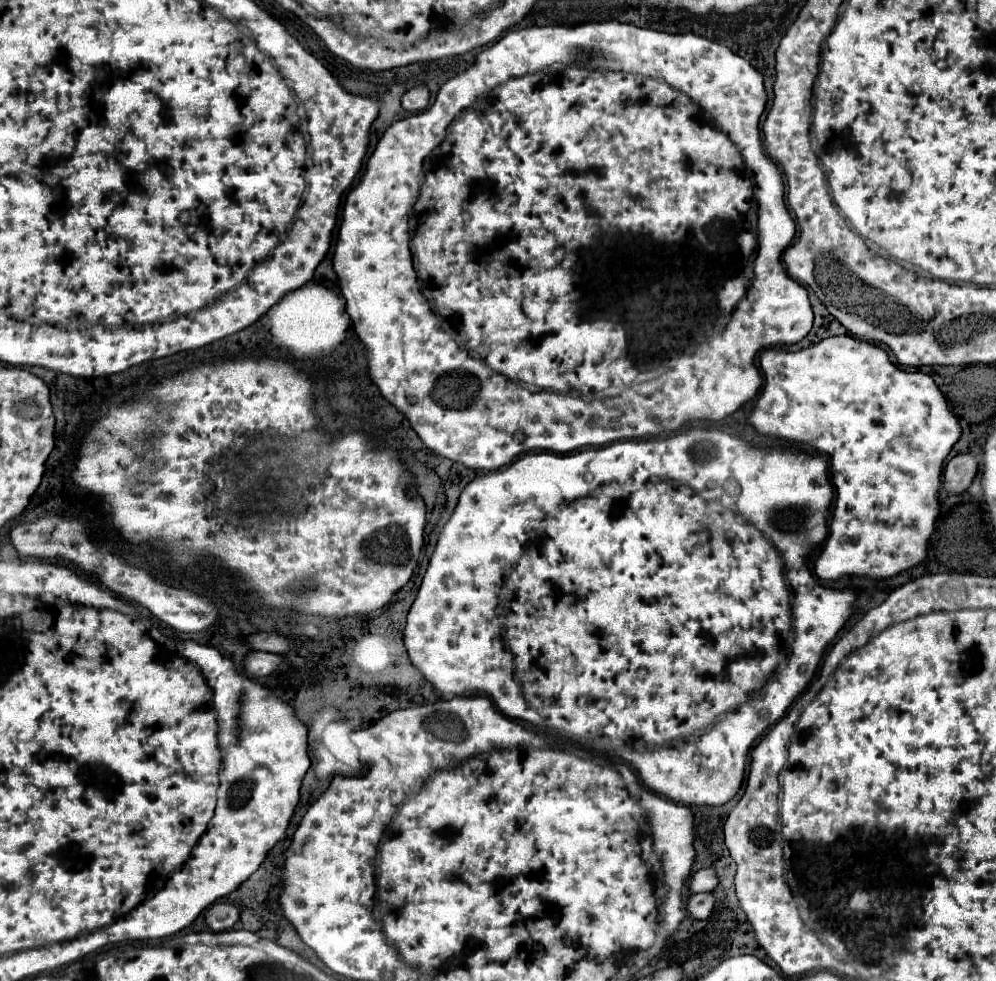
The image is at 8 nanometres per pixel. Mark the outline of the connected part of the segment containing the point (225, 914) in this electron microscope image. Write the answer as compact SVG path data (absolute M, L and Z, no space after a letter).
M216 902L206 912L206 924L214 932L230 930L236 924L238 918L240 918L240 910L234 904L228 904L228 902Z

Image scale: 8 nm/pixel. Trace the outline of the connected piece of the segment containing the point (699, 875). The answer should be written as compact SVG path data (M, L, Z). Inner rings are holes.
M714 868L698 870L690 878L690 892L692 894L698 894L698 892L714 892L716 886L718 886L718 876L716 876Z

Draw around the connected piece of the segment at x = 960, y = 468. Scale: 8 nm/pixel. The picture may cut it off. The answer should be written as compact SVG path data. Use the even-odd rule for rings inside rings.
M976 452L954 456L944 468L944 488L956 494L968 490L978 472L978 464L980 464L980 454Z

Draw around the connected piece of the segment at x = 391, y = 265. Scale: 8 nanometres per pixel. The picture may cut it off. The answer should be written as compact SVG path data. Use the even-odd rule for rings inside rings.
M610 20L610 22L592 22L592 24L578 24L578 26L542 26L542 28L538 28L538 26L534 26L534 28L520 28L520 30L510 30L510 32L508 32L508 34L504 34L504 36L502 36L502 38L500 38L500 40L498 40L498 42L496 42L496 44L492 44L492 46L488 46L488 48L484 48L484 50L482 50L482 52L480 52L480 54L478 54L478 56L476 56L476 62L474 62L474 64L472 64L472 66L470 66L470 68L468 68L468 70L464 70L464 72L462 72L462 74L458 74L458 76L454 76L454 78L450 78L450 80L448 80L448 82L446 82L446 84L442 84L442 88L440 88L440 90L438 90L438 96L436 96L436 100L434 100L434 104L432 104L432 106L428 106L428 108L426 108L426 110L424 110L424 112L418 112L418 114L412 114L412 115L410 115L410 116L408 116L408 117L406 117L406 118L402 118L402 120L398 120L398 122L394 122L394 124L392 124L392 125L391 125L391 126L390 126L390 127L389 127L389 128L388 128L388 129L387 129L387 130L386 130L386 131L385 131L385 132L384 132L384 134L382 134L382 138L380 138L380 140L378 140L378 144L376 144L376 148L374 148L374 152L372 152L372 156L370 156L370 158L368 158L368 162L366 162L366 168L364 168L364 174L362 174L362 178L360 178L360 182L358 182L358 186L356 186L356 188L352 188L352 190L350 190L350 192L348 192L348 194L346 194L346 202L344 202L344 210L342 210L342 222L340 222L340 230L338 230L338 240L336 240L336 248L334 248L334 258L332 258L332 264L334 264L334 272L336 272L336 274L338 274L338 286L340 286L340 292L342 292L342 296L344 296L344 298L346 298L346 312L348 312L348 314L350 314L350 318L352 318L352 324L354 324L354 330L356 330L356 334L358 334L358 338L360 338L360 342L362 342L362 344L364 344L364 348L366 348L366 352L368 352L368 354L366 354L366 356L368 356L368 376L370 376L370 380L372 380L372 382L374 382L374 384L376 384L376 386L378 386L378 390L380 390L380 394L382 394L382 396L384 396L384 398L386 398L386 400L388 400L388 402L390 402L390 404L392 404L392 406L396 406L396 410L398 410L398 412L402 412L402 414L404 414L404 416L406 416L406 418L408 418L408 422L410 422L410 426L412 426L412 430L414 430L414 432L416 432L416 434L418 434L418 436L420 436L420 440L422 440L422 442L424 442L424 444L426 444L426 446L428 446L428 448L430 448L430 450L432 450L432 452L436 452L436 454L440 454L440 456L444 456L444 458L448 458L448 460L452 460L452 462L460 462L460 464L464 464L464 466L466 466L466 468L474 468L474 470L498 470L498 468L502 468L502 466L506 466L506 464L510 464L510 462L512 462L512 460L514 460L514 458L516 458L516 456L518 456L518 454L526 454L526 452L532 452L532 450L550 450L550 452L560 452L560 454L568 454L568 452L574 452L574 450L580 450L580 448L584 448L584 446L604 446L604 444L610 444L610 442L616 442L616 440L630 440L630 438L632 438L632 440L646 440L646 438L656 438L656 436L660 436L660 434L664 434L664 432L676 432L676 430L680 430L680 428L682 428L682 426L684 426L684 424L688 424L688 422L694 422L694 420L712 420L712 422L718 422L718 420L722 420L722 418L726 418L726 416L730 416L730 414L732 414L732 412L736 412L736 410L738 410L738 408L740 408L740 406L742 406L742 404L744 404L744 402L748 402L748 400L752 400L752 399L754 399L754 398L755 398L755 397L756 397L756 396L757 396L757 395L758 395L758 393L759 393L759 391L760 391L760 389L761 389L761 388L762 388L762 385L763 385L763 378L762 378L762 375L761 375L761 373L760 373L760 370L759 370L759 369L758 369L758 368L756 368L756 366L754 366L754 356L756 356L756 352L758 352L758 350L762 350L762 348L766 348L766 346L780 346L780 344L794 344L794 342L800 342L800 340L802 340L802 338L804 338L804 336L806 336L806 334L808 334L808 332L810 332L810 328L812 328L812 320L814 320L814 316L812 316L812 306L810 306L810 302L808 302L808 292L806 292L806 288L804 288L804 286L802 286L802 284L798 284L798 282L796 282L796 280L794 280L794 278L790 278L790 276L788 276L788 274L786 274L786 270L784 270L784 266L782 266L782 252L784 252L784 250L786 250L786 248L788 248L788 246L790 246L790 242L792 242L792 238L794 238L794 234L796 234L796 226L794 226L794 220L792 220L792 216L790 216L790 212L788 212L788 210L786 210L786 204L784 204L784 184L782 184L782 174L780 174L780 170L778 170L778 166L776 166L776 164L774 164L774 162L772 162L772 160L770 160L770 158L768 158L768 156L766 156L766 152L764 152L764 146L762 146L762 140L760 140L760 128L758 128L758 124L760 124L760 114L762 114L762 112L764 112L764 108L766 108L766 100L768 100L768 96L766 96L766 90L764 90L764 82L762 82L762 74L760 74L760 72L758 72L758 70L754 70L754 68L752 68L752 66L750 66L750 64L748 64L748 62L746 62L746 60L744 60L744 58L740 58L740 56L736 56L736 54L734 54L734 52L730 52L730 50L728 50L728 48L726 48L726 46L722 46L722 44L718 44L718 42L710 42L710 40L706 40L706 38L702 38L702 36L696 36L696 34L666 34L666 32L656 32L656 30L650 30L650 28L638 28L638 26L632 26L632 24L622 24L622 22L616 22L616 20ZM554 62L562 62L562 64L560 64L560 65L559 65L559 64L558 64L558 66L557 66L557 67L555 67L555 68L548 68L548 66L552 66L552 64L554 64ZM482 132L486 132L486 136L490 136L490 140L498 140L498 144L486 144L486 140L482 140ZM754 198L756 198L756 204L758 204L758 226L756 226L756 230L758 230L758 242L756 242L756 232L754 232L754 220L756 220L756 210L754 210ZM411 238L412 238L412 244L414 244L414 256L416 256L416 271L415 271L415 269L414 269L414 266L413 266L413 263L412 263L412 262L413 262L413 261L412 261L412 259L413 259L413 254L412 254L412 252L411 252L411 250L410 250L410 247L411 247ZM708 242L710 242L710 244L712 244L712 250L706 250L706 246L702 246L702 256L700 256L700 246L698 246L698 244L708 244ZM688 244L690 244L690 246L692 246L692 248L694 248L694 244L696 244L696 248L698 248L698 250L692 250L692 252L694 252L694 254L692 254L692 256L690 256L690 254L684 254L684 252L686 252L686 246L688 246ZM754 252L756 252L756 260L754 260L754 280L752 280L752 282L750 282L750 288L748 288L748 294L746 294L746 296L744 296L744 300L742 300L742 302L739 302L739 303L738 303L738 304L737 304L737 305L736 305L736 308L734 308L734 310L732 310L732 312L730 312L730 314L722 314L722 310L720 310L720 308L718 308L718 306L716 306L716 292L718 292L718 290L720 290L720 284L722 284L722 280L724 280L724 278L730 278L730 276L738 276L738 274L742 274L742 272L744 272L744 268L746 268L746 264L748 264L748 262L750 262L750 260L748 260L748 258L750 258L750 256L752 256L752 254L754 254ZM582 292L586 292L586 298L584 298L584 300L586 300L586 308L590 308L590 309L589 309L589 310L588 310L588 311L587 311L587 310L586 310L586 308L578 308L578 300L582 300ZM650 296L664 296L664 316L650 316ZM436 312L438 312L438 314L440 314L440 316L442 316L442 318L444 318L444 320L446 320L446 322L448 322L448 324L450 324L450 326L452 326L452 330L454 330L454 332L456 332L456 342L458 342L458 344L462 344L462 346L464 346L464 348L466 348L466 350L468 350L468 352L474 352L474 354L478 354L478 356L480 356L480 358L484 358L484 362L486 362L486 364L488 364L488 366L490 366L490 368L492 368L492 370L494 370L494 372L490 372L490 368L486 368L486 364L482 364L482 360L470 360L470 356L466 356L466 352L462 352L462 348L458 348L458 344L457 344L457 343L456 343L456 342L455 342L455 339L454 339L454 335L451 335L451 334L450 334L450 333L448 333L448 332L445 332L445 331L444 331L444 330L442 330L442 328L441 328L441 320L440 320L440 319L439 319L439 318L440 318L440 317L439 317L439 315L436 315ZM646 320L650 320L650 332L646 332L646 336L651 336L651 339L655 339L655 336L658 336L658 338L660 338L660 340L662 340L662 342L660 342L660 343L659 343L659 342L657 342L657 341L656 341L656 342L655 342L655 340L653 340L653 341L654 341L654 342L653 342L653 343L651 343L651 344L647 344L647 343L642 343L642 328L646 328ZM506 378L510 378L510 380L518 380L518 382L524 382L524 384L530 384L530 386L536 386L536 388L540 388L540 392L530 392L530 390L528 390L528 388L526 388L526 386L522 386L522 384L518 384L518 382L510 382L510 380L506 380Z

